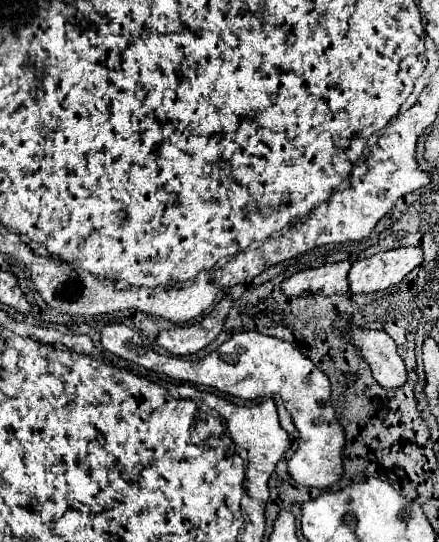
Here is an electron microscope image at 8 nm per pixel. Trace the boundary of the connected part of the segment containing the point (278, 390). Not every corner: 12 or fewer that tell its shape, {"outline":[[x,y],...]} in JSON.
{"outline":[[100,329],[110,353],[242,399],[280,395],[300,431],[288,473],[342,477],[328,377],[292,343],[236,333],[190,361],[138,331]]}

